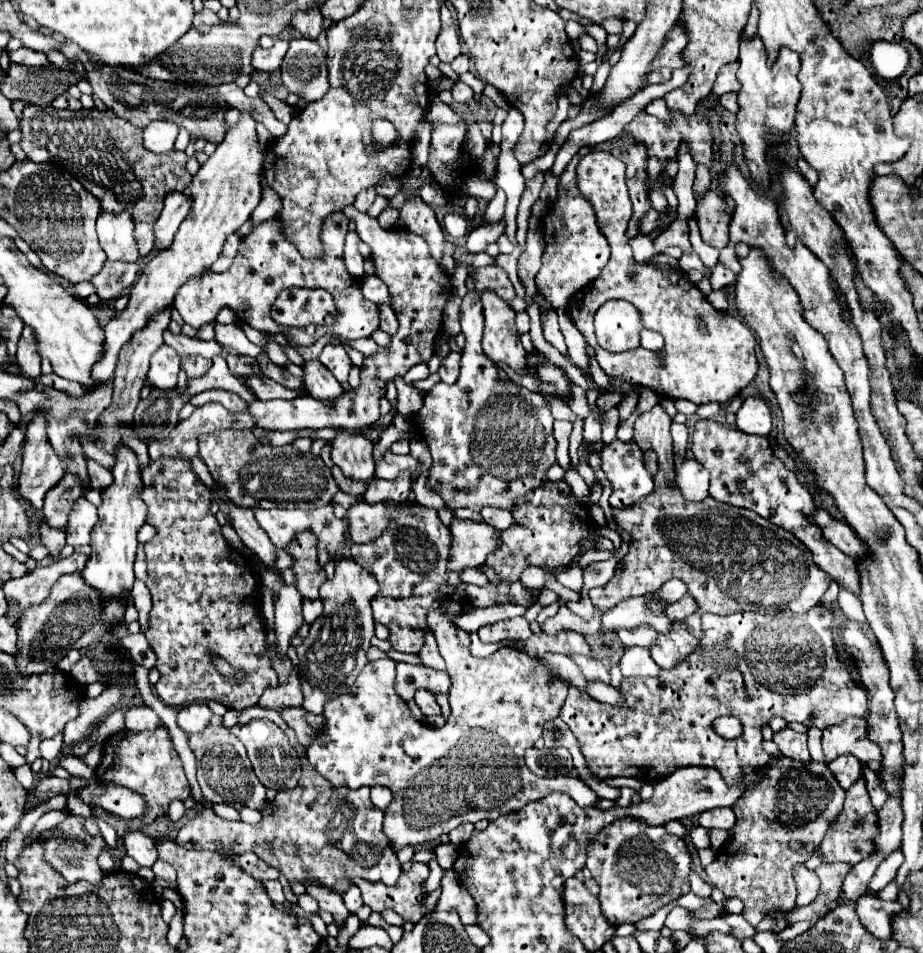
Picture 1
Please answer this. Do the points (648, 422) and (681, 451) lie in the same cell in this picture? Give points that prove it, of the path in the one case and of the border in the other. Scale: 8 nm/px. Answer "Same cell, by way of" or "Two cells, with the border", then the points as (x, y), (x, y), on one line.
Two cells, with the border (672, 422), (672, 425), (670, 426), (670, 432), (673, 440), (673, 453), (677, 459)

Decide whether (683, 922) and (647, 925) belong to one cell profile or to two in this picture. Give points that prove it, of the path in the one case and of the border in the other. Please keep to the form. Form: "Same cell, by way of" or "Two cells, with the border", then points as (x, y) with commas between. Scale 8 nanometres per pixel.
Two cells, with the border (664, 926), (666, 918), (669, 916), (669, 913), (673, 910), (673, 907), (675, 906)

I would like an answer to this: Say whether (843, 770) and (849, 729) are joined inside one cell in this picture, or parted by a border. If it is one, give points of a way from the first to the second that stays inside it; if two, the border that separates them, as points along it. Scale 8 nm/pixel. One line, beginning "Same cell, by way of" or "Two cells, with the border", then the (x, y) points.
Two cells, with the border (827, 762), (834, 761), (842, 754), (853, 754), (863, 765)

